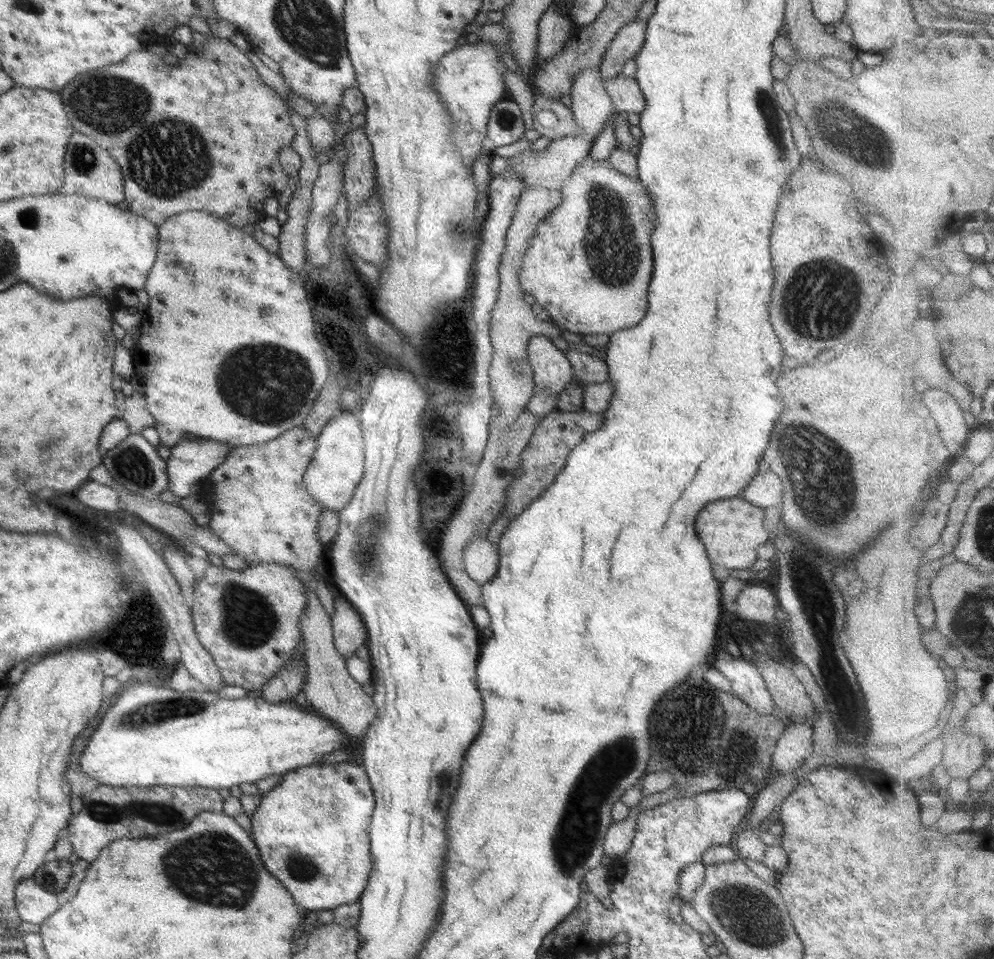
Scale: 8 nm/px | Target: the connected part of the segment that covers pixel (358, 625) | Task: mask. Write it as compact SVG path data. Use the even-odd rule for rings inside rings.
M332 592L334 612L330 616L333 646L345 660L366 643L367 634L362 619L339 592Z

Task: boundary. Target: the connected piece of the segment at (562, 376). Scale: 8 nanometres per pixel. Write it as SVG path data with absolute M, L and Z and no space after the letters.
M533 335L528 340L527 358L534 374L534 390L545 388L558 395L563 387L573 380L572 368L567 357L559 351L550 338Z

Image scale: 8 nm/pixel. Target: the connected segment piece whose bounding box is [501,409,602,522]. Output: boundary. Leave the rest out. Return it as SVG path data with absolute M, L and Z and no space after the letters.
M555 409L540 419L520 456L521 476L516 478L506 490L506 501L501 514L509 516L508 522L553 482L555 475L559 474L565 464L568 452L581 442L585 434L598 429L601 423L602 412L591 413L585 410L567 412Z

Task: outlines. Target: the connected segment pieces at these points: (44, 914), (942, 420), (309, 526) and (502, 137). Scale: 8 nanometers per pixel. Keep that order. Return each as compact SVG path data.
M31 877L16 882L14 907L20 920L38 925L58 909L55 894L47 892Z
M933 388L923 394L923 402L931 410L931 416L937 420L941 436L951 450L949 453L957 454L964 450L969 438L969 426L959 402L951 394L947 394L947 391Z
M301 424L284 430L281 434L278 434L275 438L272 438L267 442L231 447L228 451L228 455L224 458L224 461L219 466L216 466L210 473L206 474L206 477L203 480L203 486L205 486L205 488L201 488L199 494L204 497L208 510L208 528L210 528L212 533L219 540L222 540L222 543L225 546L228 546L234 554L238 554L241 558L247 560L249 564L284 564L293 567L295 570L302 570L303 573L310 573L310 571L313 570L313 566L319 563L318 556L324 554L325 551L325 548L318 539L317 532L318 516L321 514L323 508L304 488L304 472L311 460L312 454L315 452L316 445L316 437L310 435L310 432L307 432L306 428Z
M506 97L492 106L486 125L486 137L495 148L521 139L524 130L521 112L511 98Z

